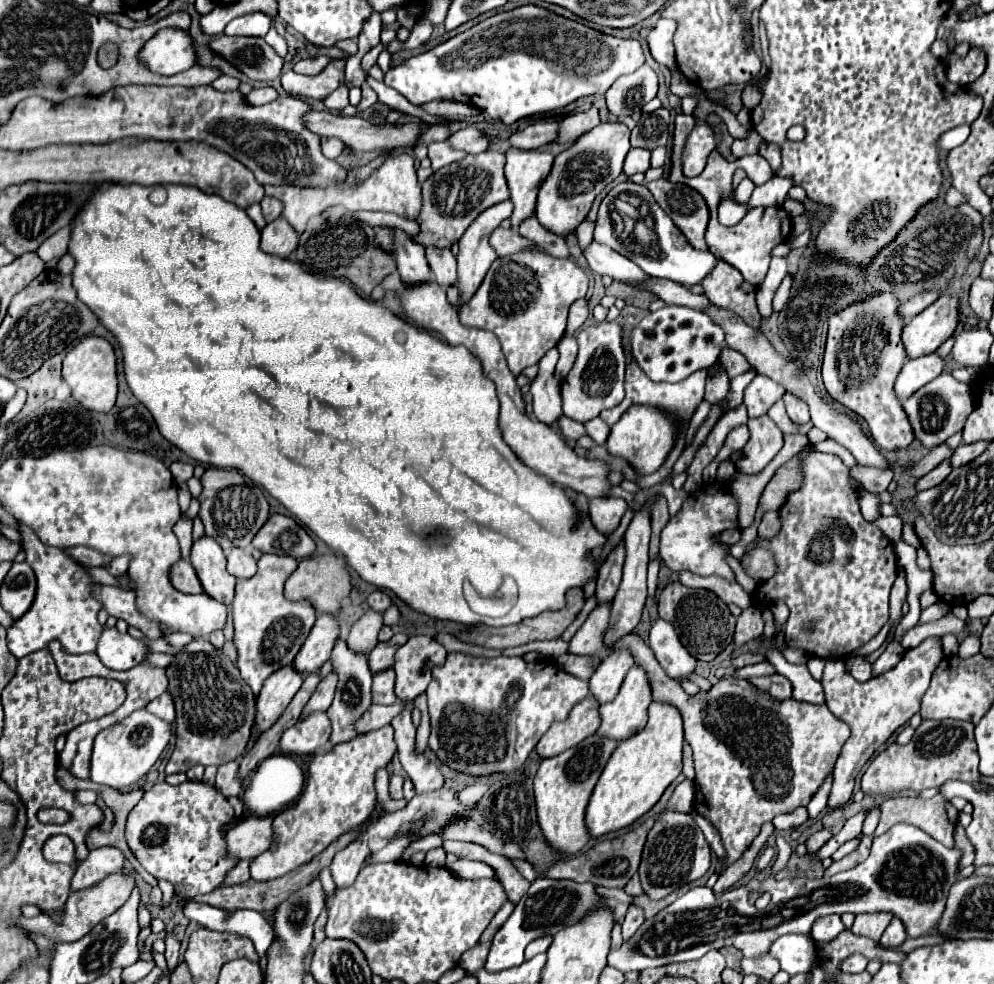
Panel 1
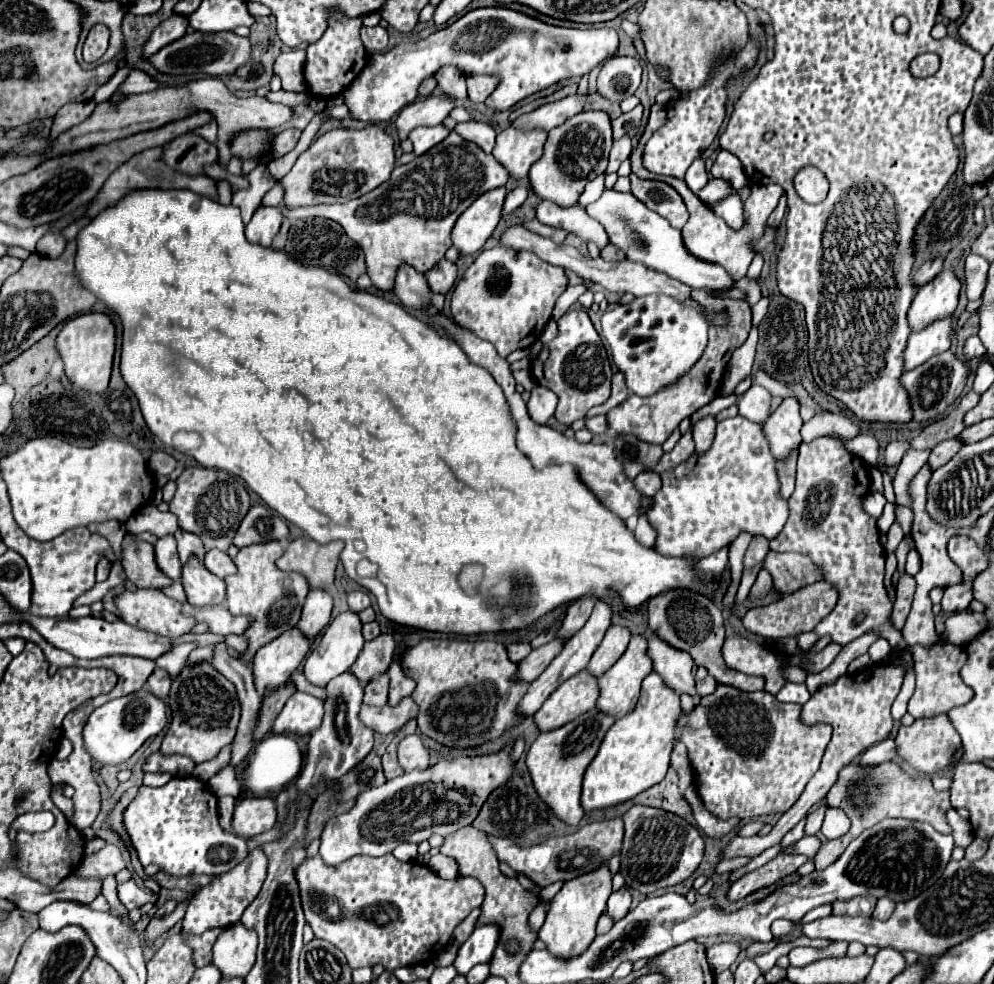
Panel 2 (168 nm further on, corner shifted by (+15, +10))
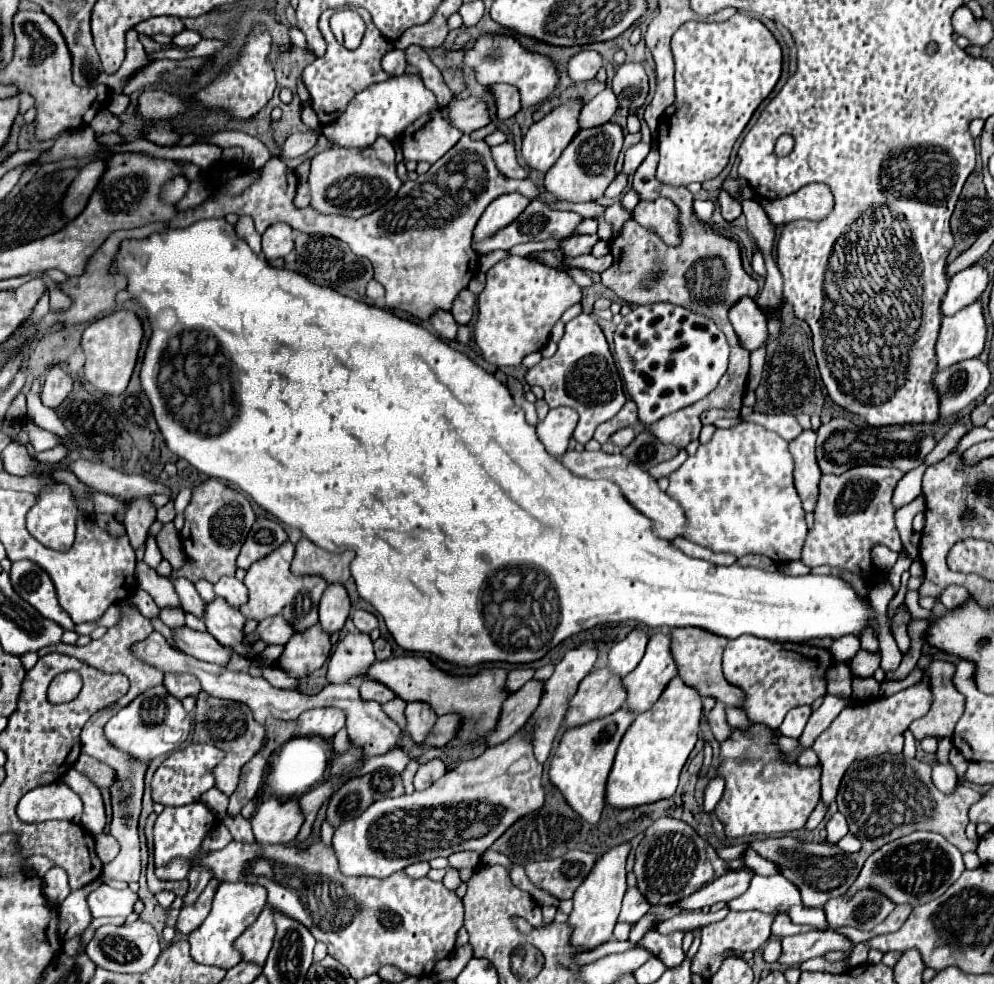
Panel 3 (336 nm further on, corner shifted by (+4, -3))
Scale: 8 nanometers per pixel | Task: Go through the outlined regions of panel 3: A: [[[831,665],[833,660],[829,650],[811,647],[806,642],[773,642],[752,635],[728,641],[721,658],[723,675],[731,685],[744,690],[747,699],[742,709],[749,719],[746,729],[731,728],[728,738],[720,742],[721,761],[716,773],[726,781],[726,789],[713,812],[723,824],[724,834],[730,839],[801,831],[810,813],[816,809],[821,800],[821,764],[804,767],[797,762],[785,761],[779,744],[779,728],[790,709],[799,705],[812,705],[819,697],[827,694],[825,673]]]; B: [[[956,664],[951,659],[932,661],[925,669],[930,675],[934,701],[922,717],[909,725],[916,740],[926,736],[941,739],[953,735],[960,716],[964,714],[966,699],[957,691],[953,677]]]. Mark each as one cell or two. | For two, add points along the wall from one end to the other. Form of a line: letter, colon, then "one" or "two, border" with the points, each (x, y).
A: two, border (749, 722), (763, 722), (778, 730)
B: one

